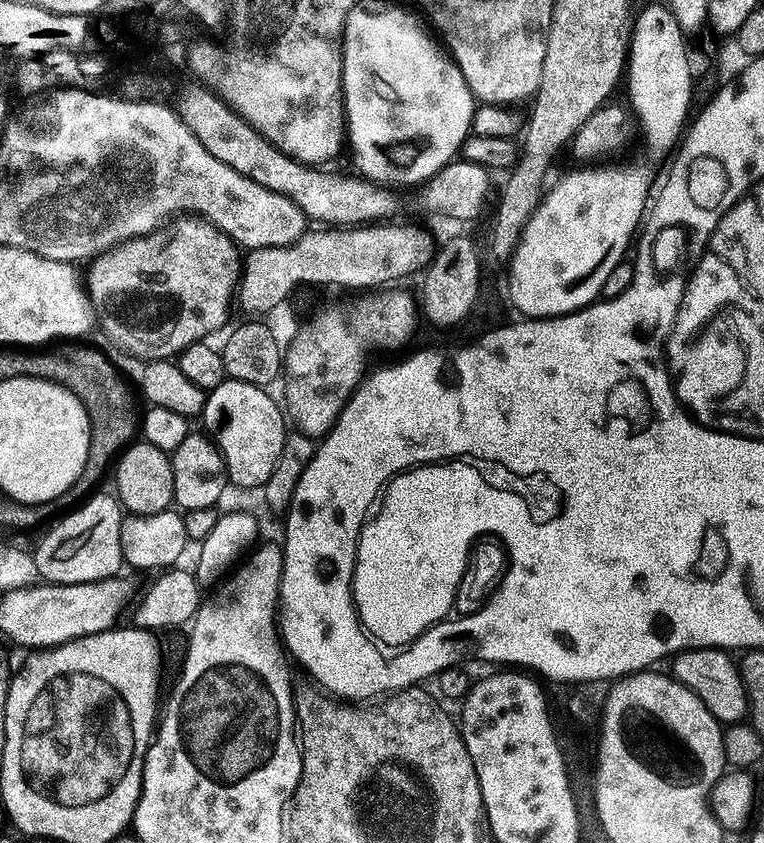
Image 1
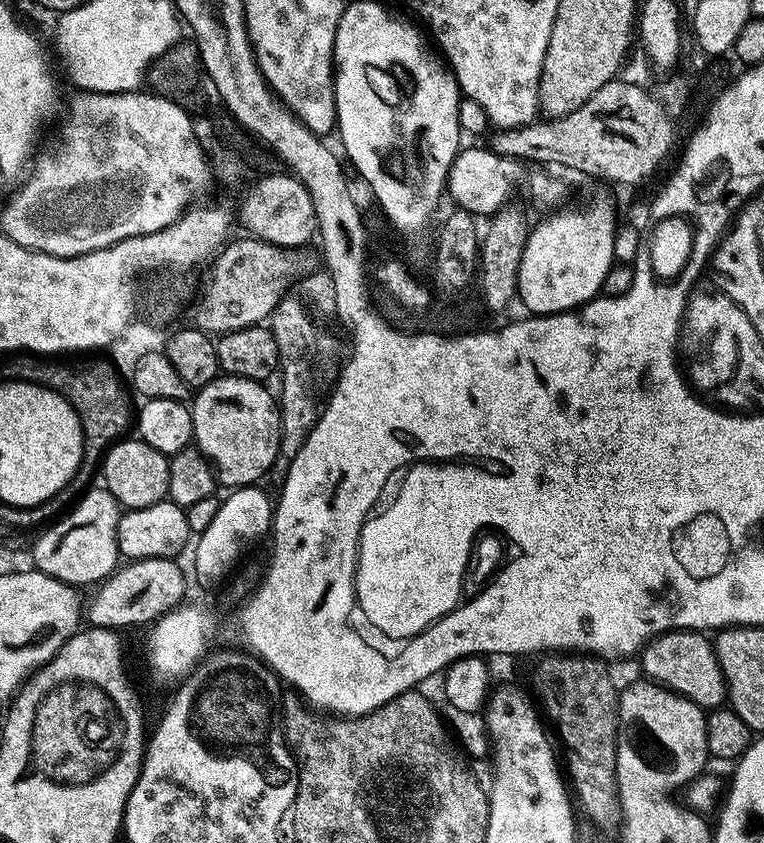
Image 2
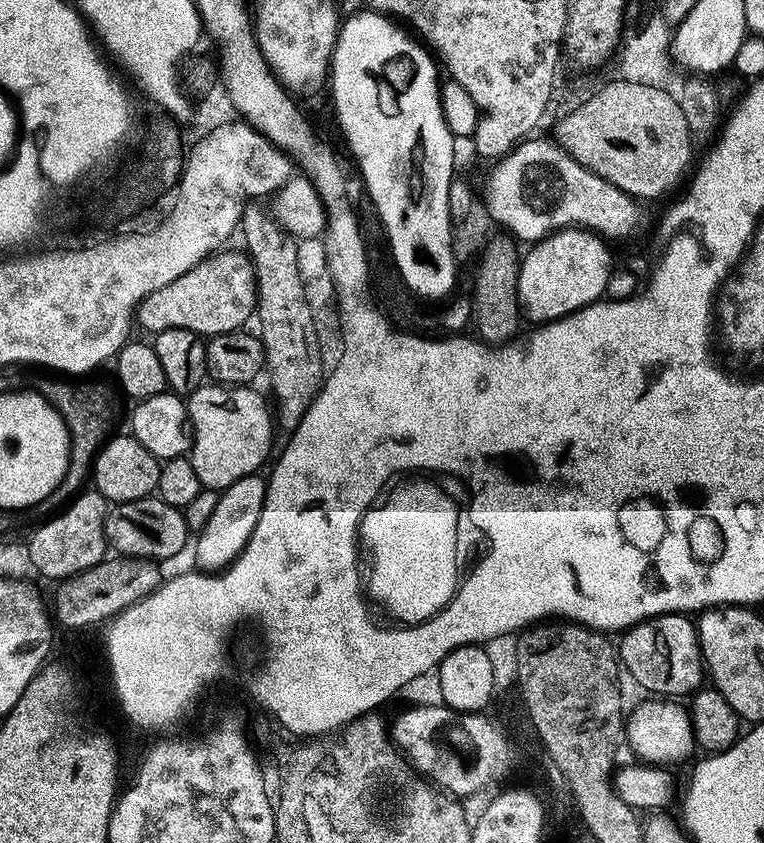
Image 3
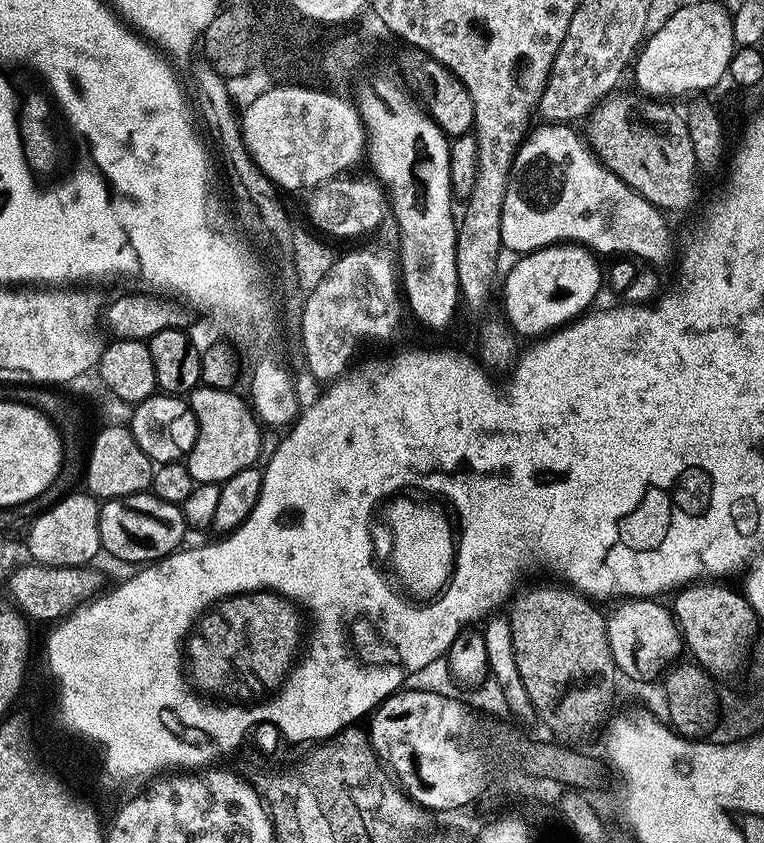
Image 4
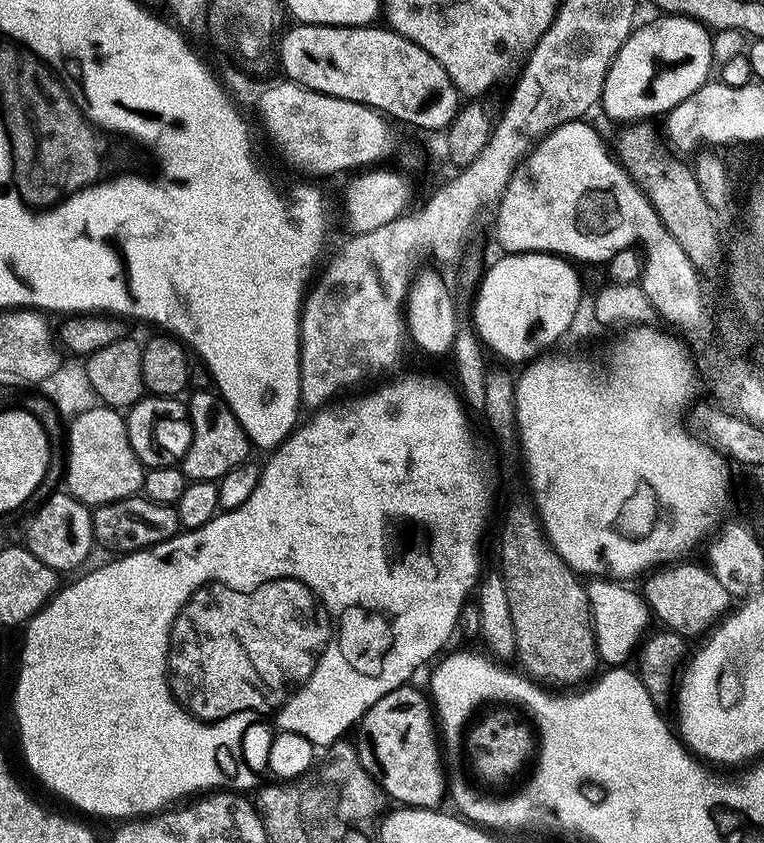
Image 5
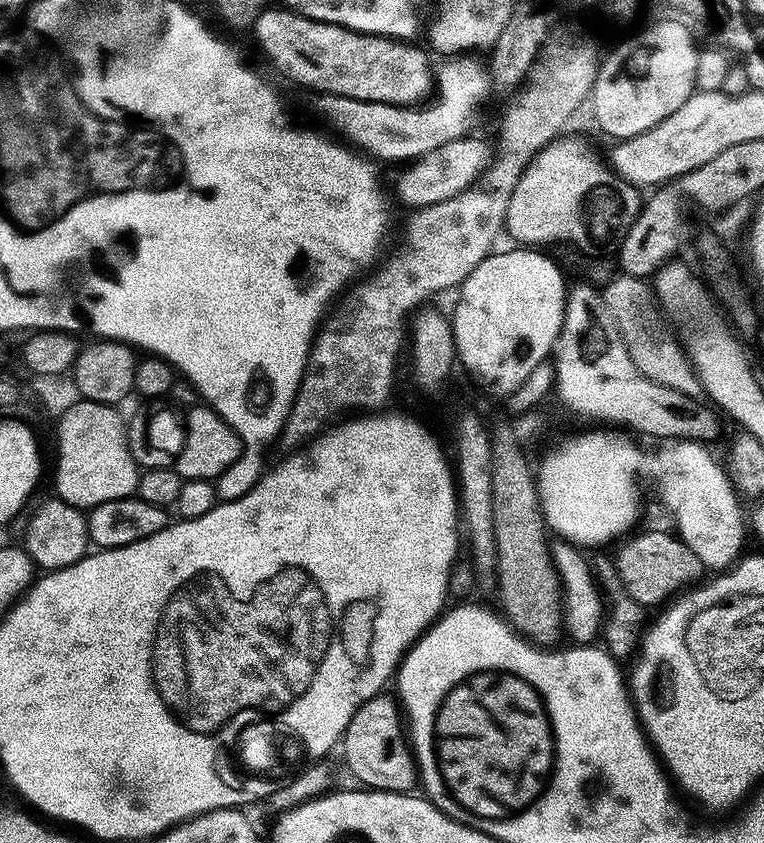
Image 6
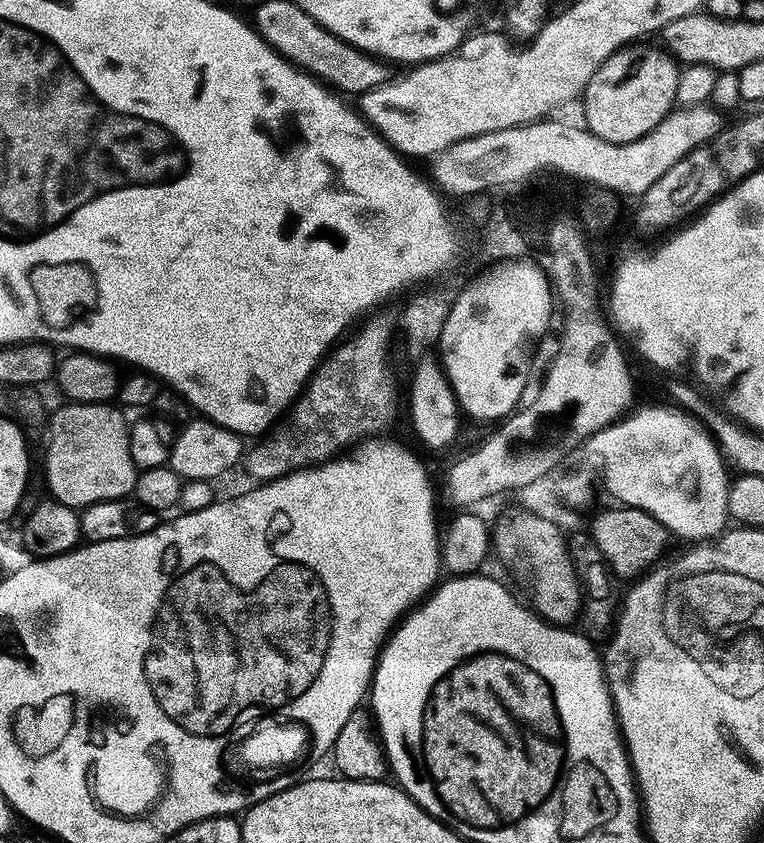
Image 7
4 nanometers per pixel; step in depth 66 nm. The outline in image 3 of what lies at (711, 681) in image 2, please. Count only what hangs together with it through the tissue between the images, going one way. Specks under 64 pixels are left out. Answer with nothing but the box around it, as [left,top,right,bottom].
[618,615,706,700]

